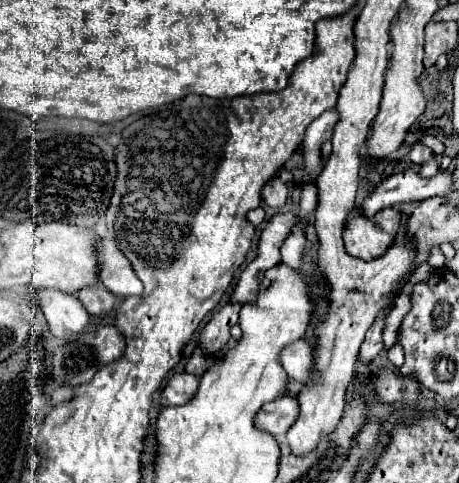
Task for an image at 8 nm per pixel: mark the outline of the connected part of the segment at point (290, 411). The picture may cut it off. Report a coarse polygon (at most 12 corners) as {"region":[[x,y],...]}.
{"region":[[284,395],[258,411],[258,425],[278,441],[298,417],[298,399]]}

